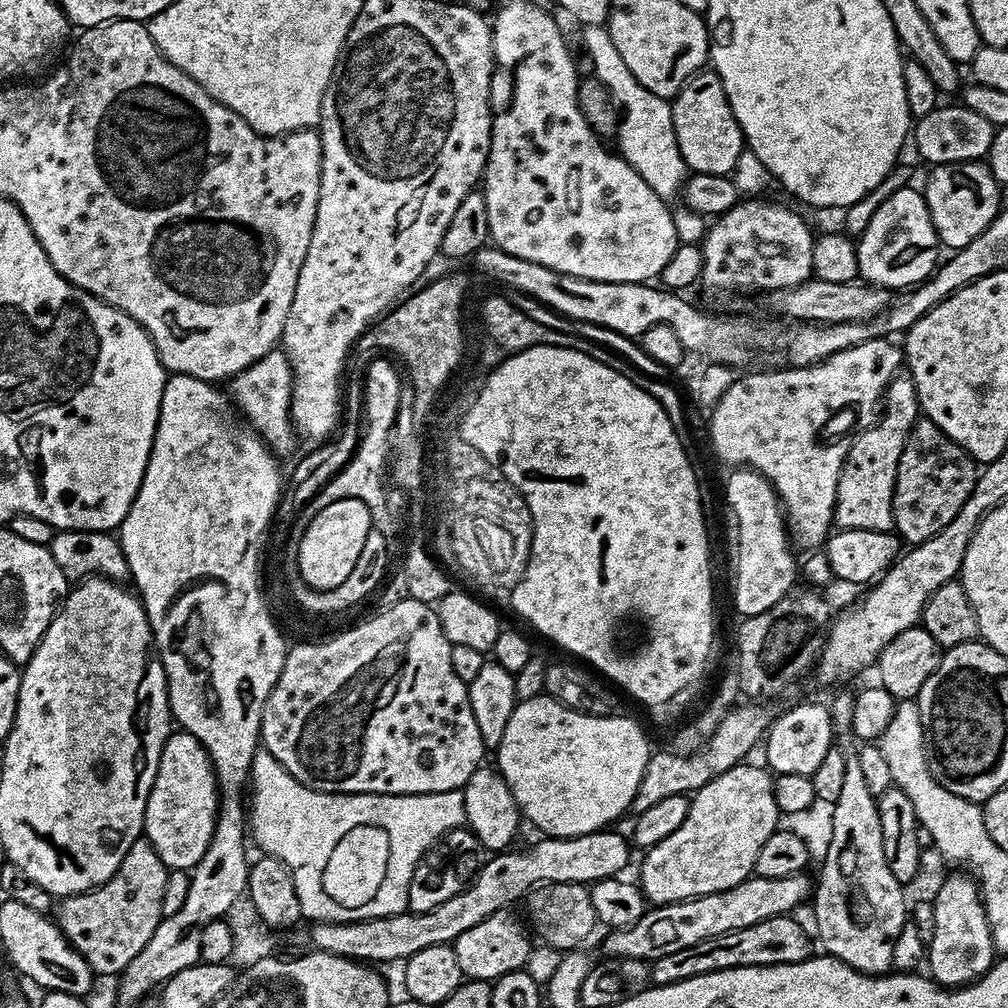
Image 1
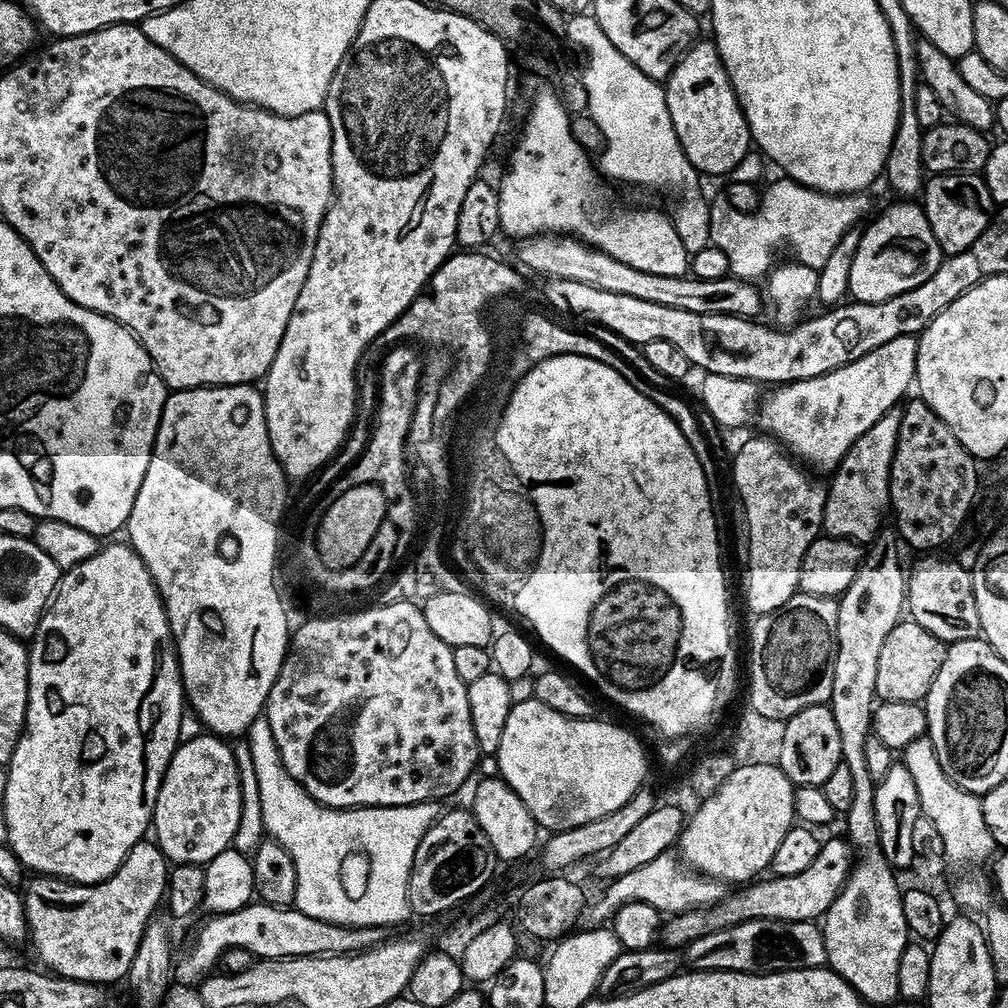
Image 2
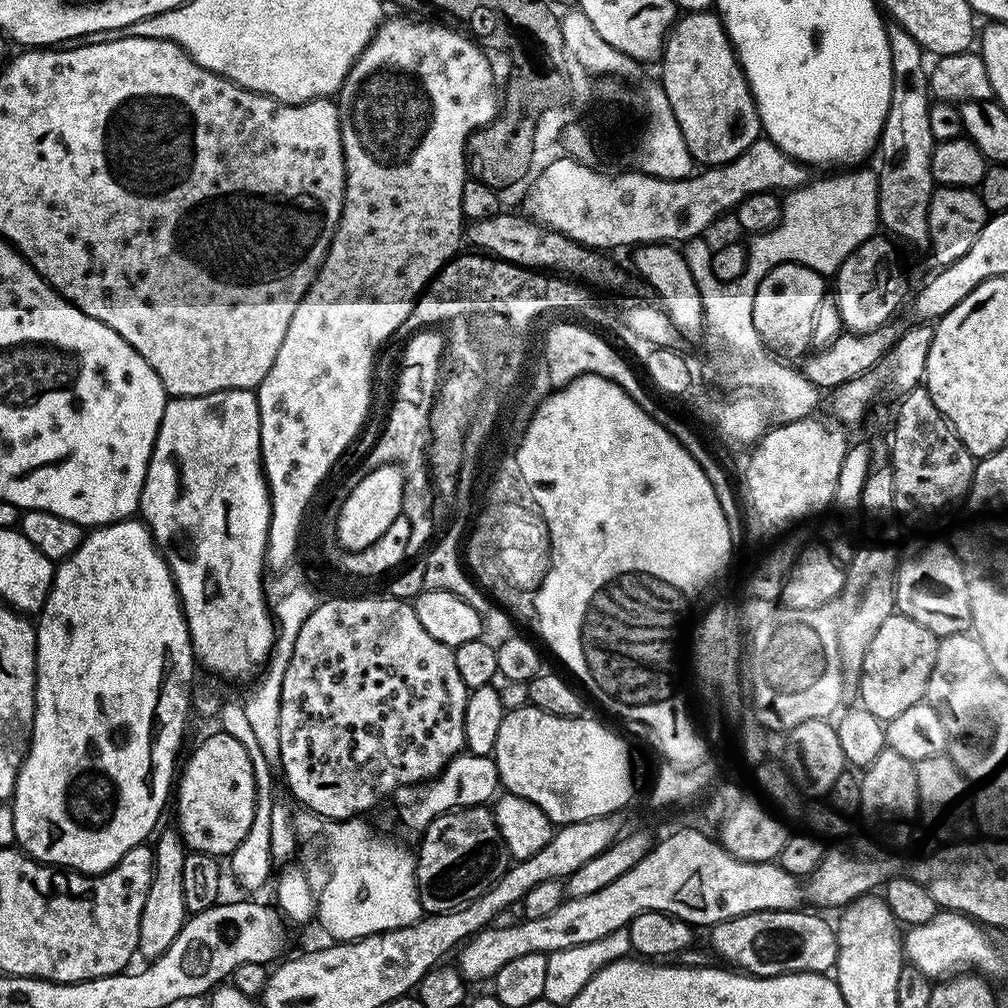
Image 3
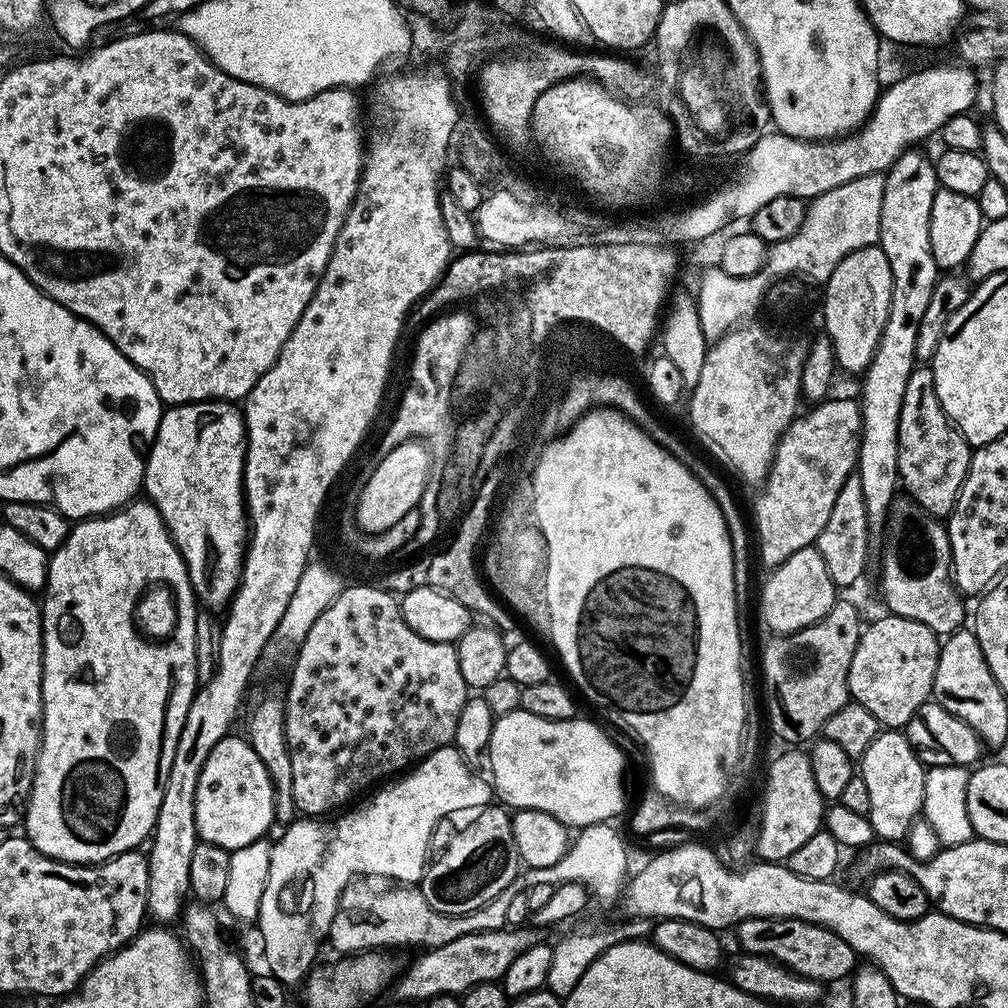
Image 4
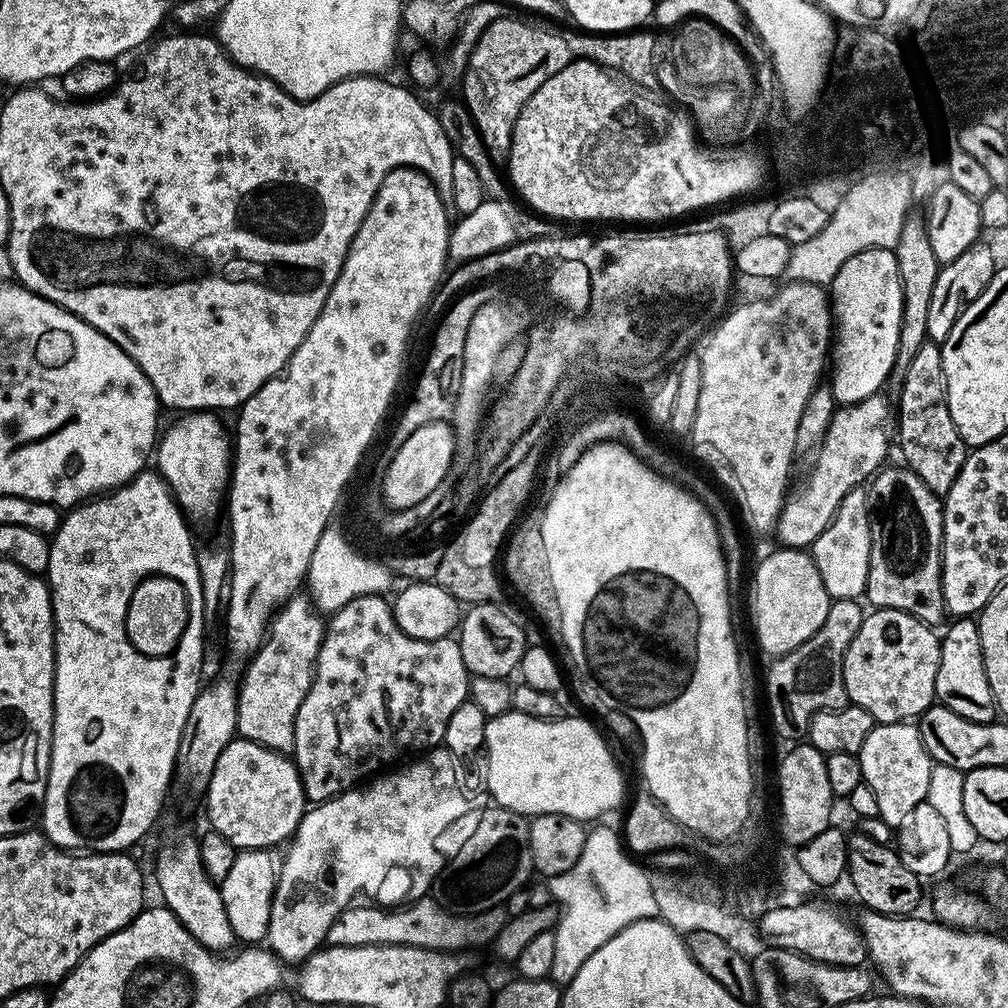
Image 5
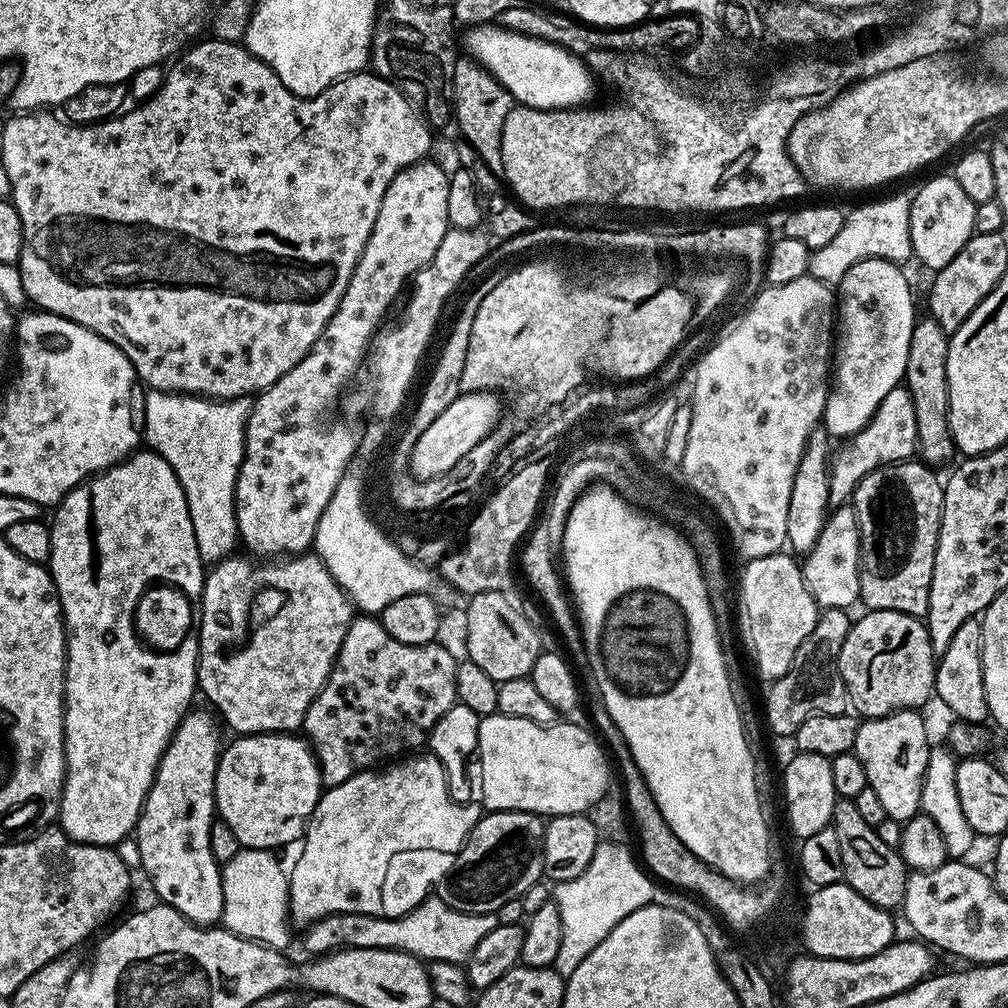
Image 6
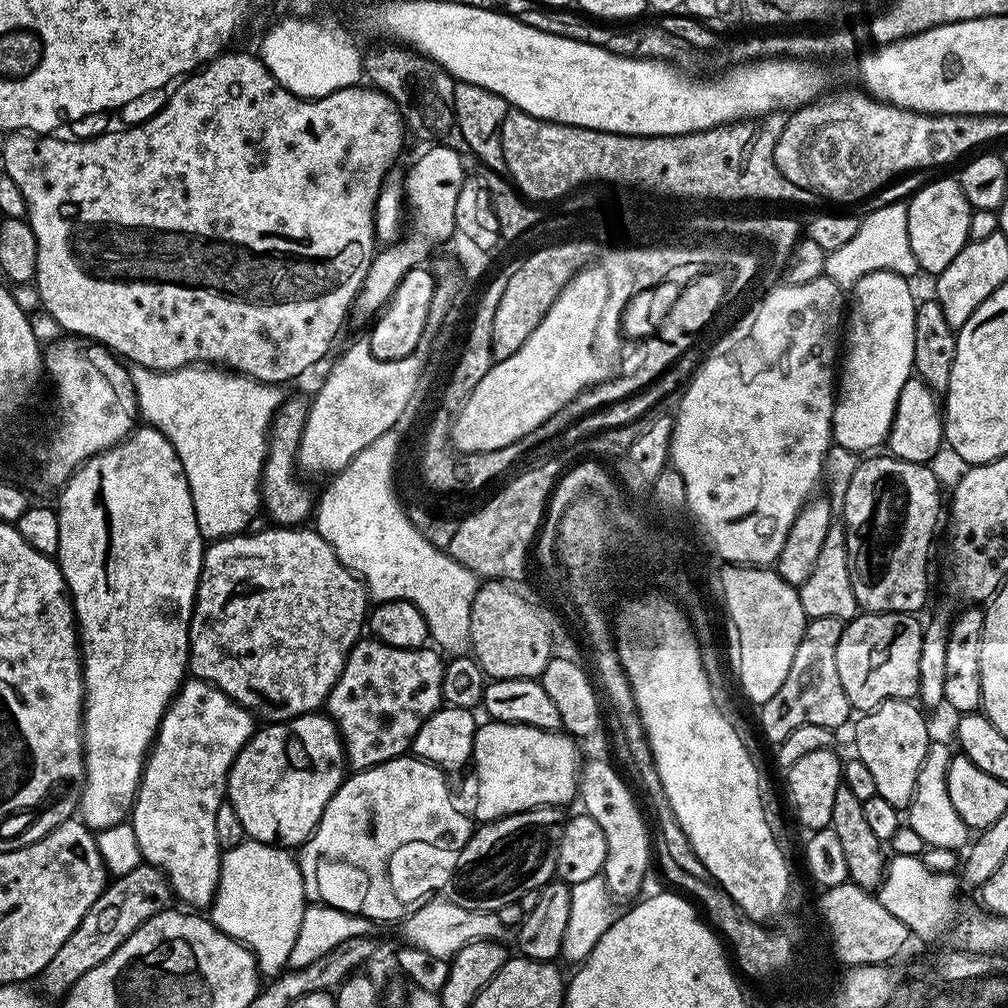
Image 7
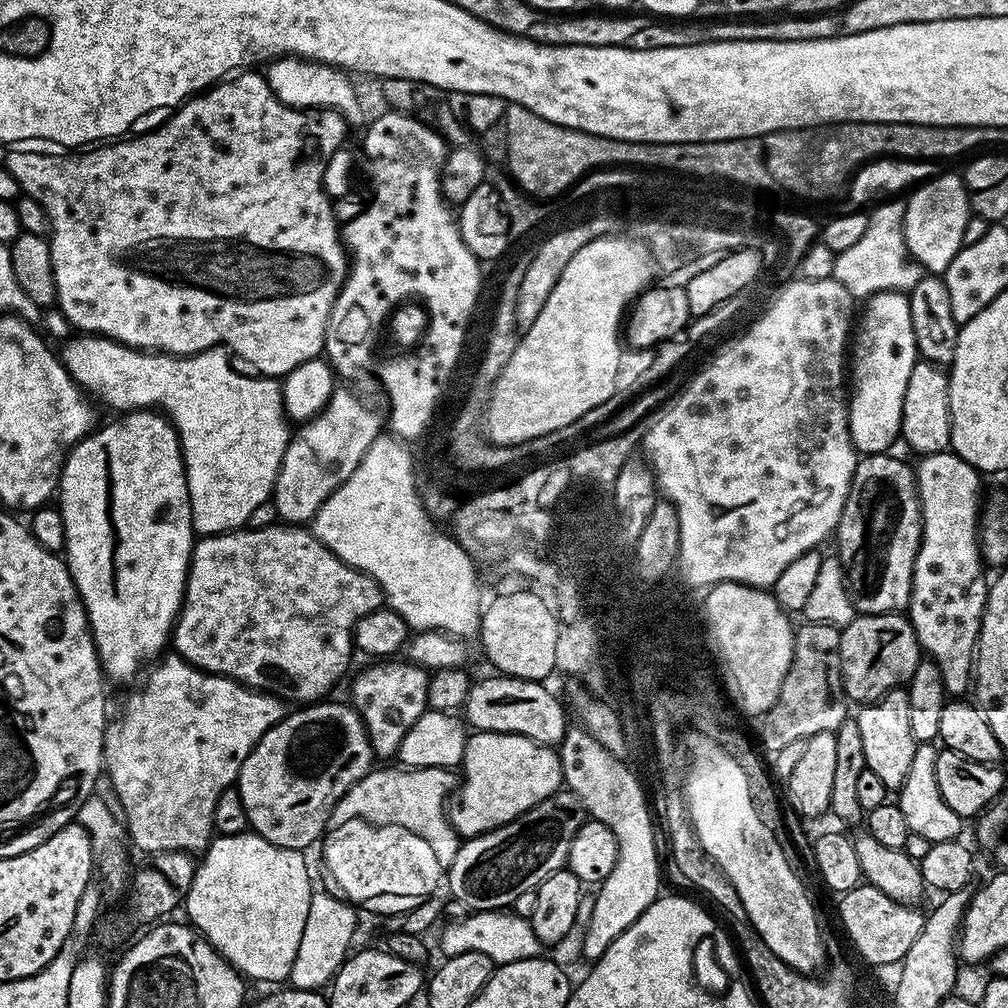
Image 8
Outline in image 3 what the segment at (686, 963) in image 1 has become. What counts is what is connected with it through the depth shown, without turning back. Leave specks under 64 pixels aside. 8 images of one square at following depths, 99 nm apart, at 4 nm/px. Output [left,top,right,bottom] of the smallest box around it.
[711,911,838,976]

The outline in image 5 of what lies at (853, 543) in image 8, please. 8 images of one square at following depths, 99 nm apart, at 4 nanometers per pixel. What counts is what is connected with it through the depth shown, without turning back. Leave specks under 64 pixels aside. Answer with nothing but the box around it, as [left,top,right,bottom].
[866,466,946,625]

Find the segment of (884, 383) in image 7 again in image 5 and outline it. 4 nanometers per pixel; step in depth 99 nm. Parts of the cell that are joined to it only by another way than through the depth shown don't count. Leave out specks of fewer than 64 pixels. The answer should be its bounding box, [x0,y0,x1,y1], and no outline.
[830,248,902,405]

